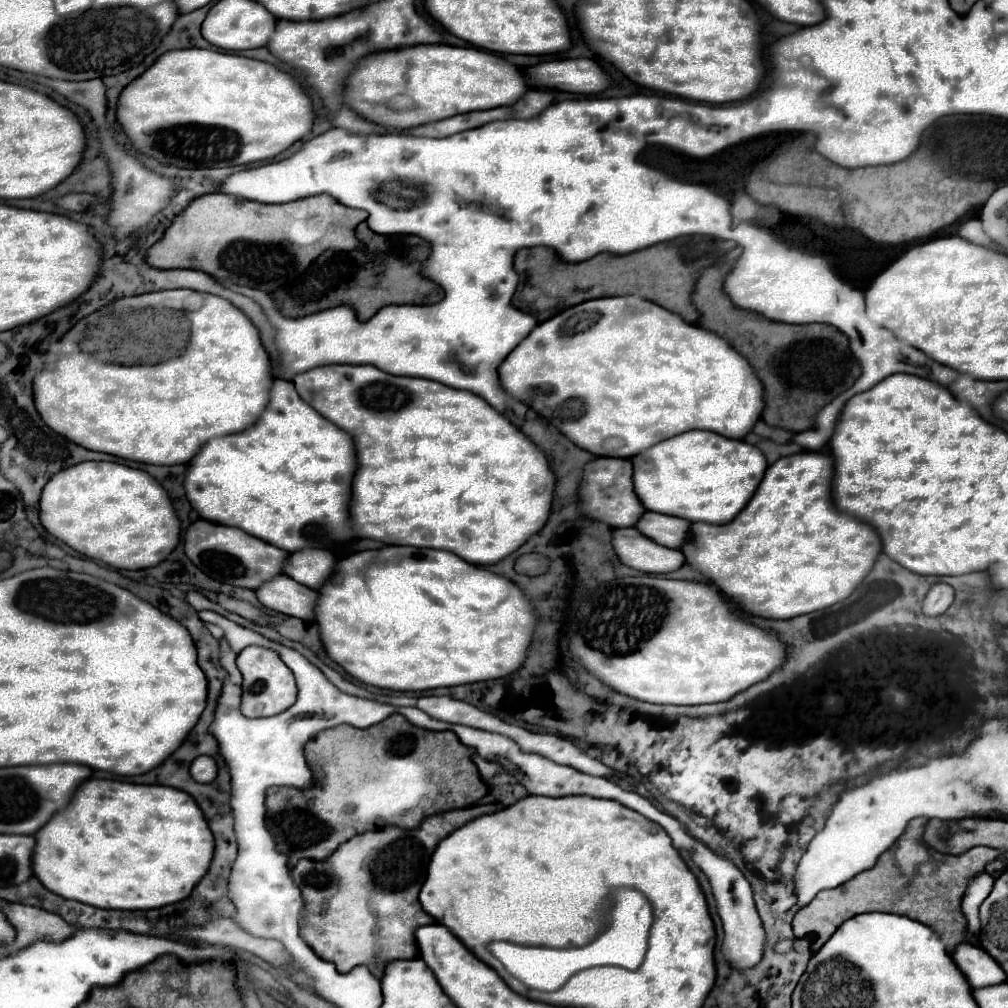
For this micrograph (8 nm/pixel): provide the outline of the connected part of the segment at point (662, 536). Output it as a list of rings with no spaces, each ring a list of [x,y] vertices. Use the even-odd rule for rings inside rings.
[[[646,512],[642,520],[636,524],[636,528],[648,536],[650,540],[668,546],[668,548],[682,548],[688,540],[688,530],[690,530],[690,520],[676,518],[676,516],[666,516],[658,512]]]

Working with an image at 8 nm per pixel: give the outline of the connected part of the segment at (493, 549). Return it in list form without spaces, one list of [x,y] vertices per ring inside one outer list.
[[[330,364],[330,366],[320,366],[310,372],[298,374],[294,378],[294,386],[302,400],[306,400],[316,412],[320,412],[324,418],[334,422],[338,428],[346,430],[352,434],[354,444],[356,444],[356,454],[358,454],[358,470],[354,474],[354,484],[352,484],[352,504],[350,504],[350,514],[352,522],[356,528],[356,534],[362,538],[372,538],[380,540],[386,544],[406,544],[406,546],[418,546],[418,548],[440,548],[458,554],[470,564],[476,566],[490,566],[512,552],[516,552],[522,544],[526,544],[534,534],[538,534],[548,518],[550,518],[550,508],[554,502],[554,486],[556,486],[556,476],[550,468],[550,462],[544,454],[542,448],[538,448],[526,434],[522,434],[504,414],[492,410],[492,406],[482,400],[480,396],[456,388],[448,388],[444,384],[438,384],[434,380],[422,380],[422,378],[408,378],[408,376],[390,376],[376,366],[352,366],[352,364]]]

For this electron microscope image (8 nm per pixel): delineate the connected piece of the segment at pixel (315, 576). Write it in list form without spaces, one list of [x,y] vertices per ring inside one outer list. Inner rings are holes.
[[[306,548],[302,552],[290,554],[290,564],[286,564],[286,576],[294,578],[296,582],[320,590],[324,582],[334,574],[338,560],[332,552]]]

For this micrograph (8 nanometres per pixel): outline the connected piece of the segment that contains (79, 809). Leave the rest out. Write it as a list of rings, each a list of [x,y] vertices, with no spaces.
[[[90,778],[74,800],[36,834],[32,856],[34,876],[62,898],[96,908],[154,910],[190,896],[198,880],[206,876],[214,858],[214,836],[196,800],[170,786],[130,784],[120,780]]]

